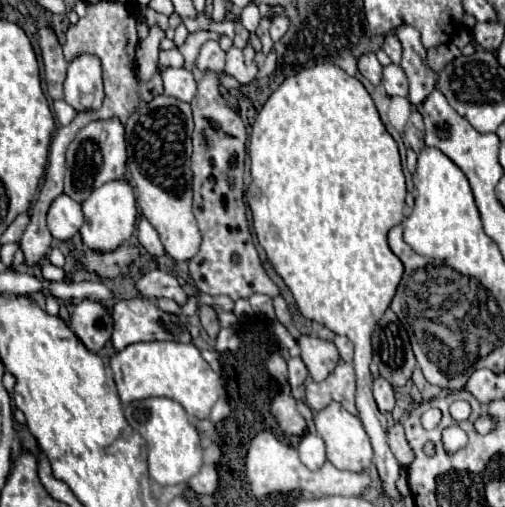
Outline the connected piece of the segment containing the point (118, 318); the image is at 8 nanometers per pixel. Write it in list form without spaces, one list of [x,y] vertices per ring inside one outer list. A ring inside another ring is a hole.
[[[136,297],[136,299],[122,299],[118,303],[114,303],[112,307],[112,337],[110,343],[116,351],[122,351],[124,347],[132,345],[132,343],[140,343],[140,341],[182,341],[182,343],[190,343],[192,337],[186,331],[186,325],[170,313],[164,313],[154,301],[144,299],[144,297]]]

